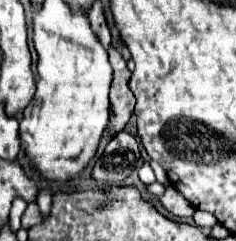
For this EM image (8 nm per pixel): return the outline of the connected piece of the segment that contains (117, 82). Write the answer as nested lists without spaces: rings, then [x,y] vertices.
[[[115,48],[109,50],[109,62],[111,62],[111,68],[113,68],[111,106],[113,106],[113,112],[115,112],[115,118],[111,120],[111,128],[113,128],[113,134],[117,134],[119,130],[123,130],[123,126],[127,124],[127,120],[133,112],[135,96],[127,86],[131,72],[127,70],[125,60],[121,58],[121,54]]]

